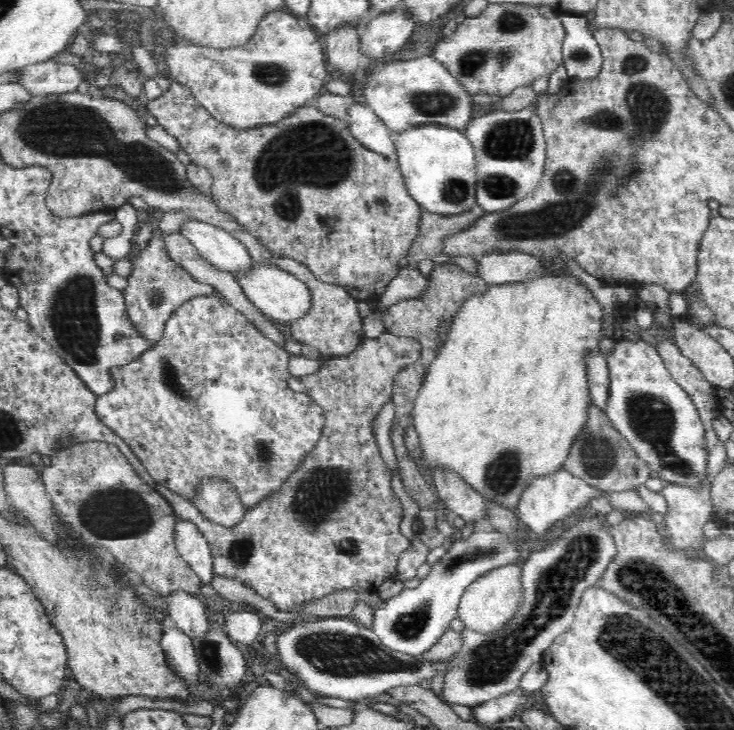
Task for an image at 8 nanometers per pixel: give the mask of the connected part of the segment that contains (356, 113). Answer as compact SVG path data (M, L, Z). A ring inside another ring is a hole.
M350 103L346 120L353 138L367 150L394 158L392 132L368 105Z

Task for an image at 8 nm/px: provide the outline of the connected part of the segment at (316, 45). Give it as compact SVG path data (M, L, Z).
M276 9L262 16L256 32L244 45L204 47L188 40L172 40L172 44L165 46L164 56L173 79L187 86L216 121L236 130L254 130L288 117L294 112L294 108L304 106L310 98L324 92L322 86L328 76L326 58L318 34L304 20L304 16L297 17L284 9Z

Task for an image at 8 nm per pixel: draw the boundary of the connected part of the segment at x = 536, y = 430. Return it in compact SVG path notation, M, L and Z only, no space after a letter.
M538 276L523 282L489 285L487 290L467 296L466 302L462 303L459 310L455 312L454 318L451 319L445 341L437 352L436 358L431 362L430 368L427 369L411 411L412 425L418 433L419 446L421 446L419 449L427 470L432 472L435 467L453 469L474 490L481 493L483 498L493 499L493 502L500 502L502 506L515 510L527 484L536 475L547 474L563 466L574 440L586 430L589 410L593 406L584 354L588 350L596 350L598 340L602 338L600 334L602 308L600 304L588 302L588 300L594 300L592 294L588 292L588 288L582 288L582 284L572 276L546 276L546 278Z

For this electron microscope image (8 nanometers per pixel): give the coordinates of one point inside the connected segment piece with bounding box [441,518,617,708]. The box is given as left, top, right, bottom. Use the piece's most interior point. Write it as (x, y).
(489, 665)

